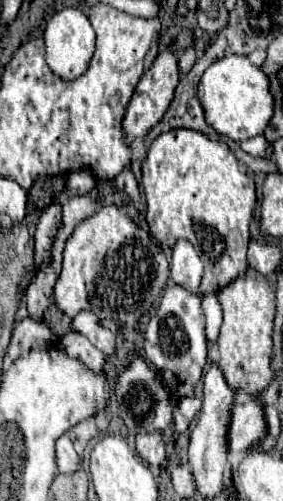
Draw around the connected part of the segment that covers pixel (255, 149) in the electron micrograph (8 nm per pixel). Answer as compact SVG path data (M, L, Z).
M257 135L257 137L253 137L253 139L247 139L247 141L241 141L239 143L241 145L241 149L245 151L245 153L249 153L249 155L253 155L253 157L265 157L265 153L267 153L267 141L263 139L263 135Z

